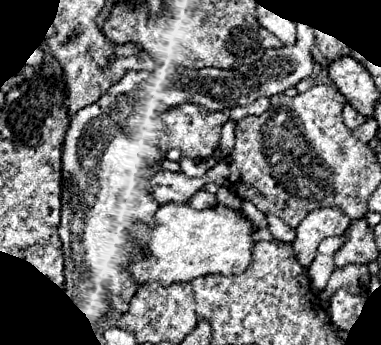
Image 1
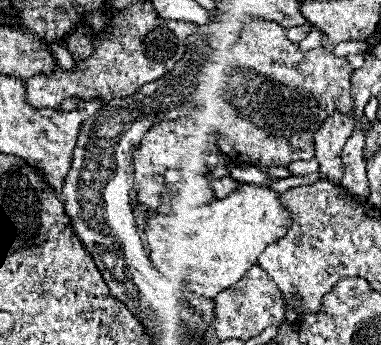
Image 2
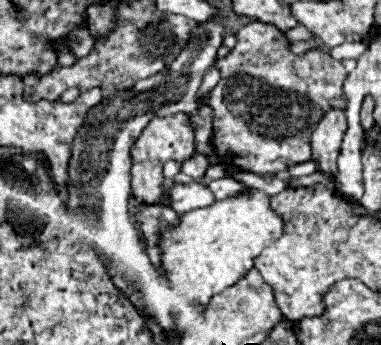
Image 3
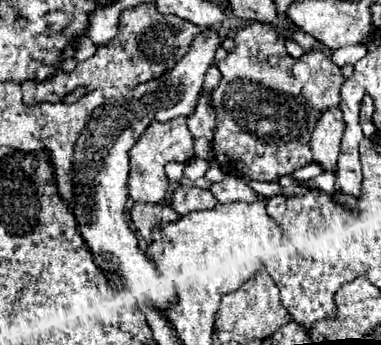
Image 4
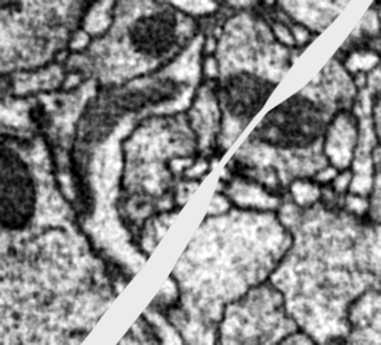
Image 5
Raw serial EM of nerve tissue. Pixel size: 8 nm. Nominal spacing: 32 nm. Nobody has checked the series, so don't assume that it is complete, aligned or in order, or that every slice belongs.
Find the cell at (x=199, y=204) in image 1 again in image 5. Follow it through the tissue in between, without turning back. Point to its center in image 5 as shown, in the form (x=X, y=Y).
(x=243, y=193)

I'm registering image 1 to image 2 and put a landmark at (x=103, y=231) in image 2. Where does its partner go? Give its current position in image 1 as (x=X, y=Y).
(x=87, y=172)

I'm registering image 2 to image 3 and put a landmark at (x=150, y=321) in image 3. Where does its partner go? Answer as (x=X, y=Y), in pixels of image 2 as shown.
(x=146, y=323)

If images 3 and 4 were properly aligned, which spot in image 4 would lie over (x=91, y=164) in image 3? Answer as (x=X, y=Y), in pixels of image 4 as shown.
(x=91, y=167)

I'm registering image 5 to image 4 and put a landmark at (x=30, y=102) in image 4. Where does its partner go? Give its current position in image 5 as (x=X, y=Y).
(x=21, y=91)

